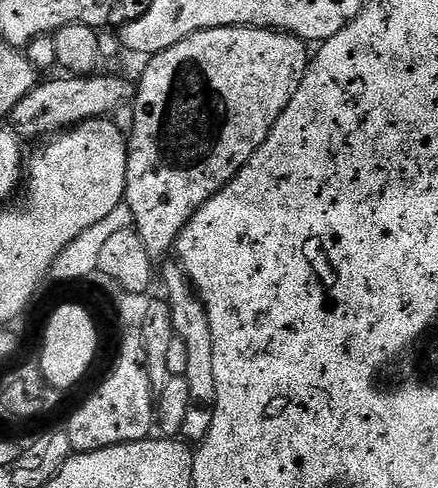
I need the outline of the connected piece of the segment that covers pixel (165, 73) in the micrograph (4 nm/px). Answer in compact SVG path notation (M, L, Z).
M225 26L224 28L212 28L211 30L201 30L184 40L180 44L172 44L164 52L153 55L150 62L142 70L142 79L137 79L136 93L132 99L132 109L134 111L134 123L128 131L128 145L126 155L128 156L128 168L126 169L126 196L124 204L132 212L134 217L133 229L138 231L140 240L144 240L144 248L148 248L150 257L158 260L161 254L166 254L175 249L178 237L182 229L192 220L192 216L212 196L216 196L222 191L233 178L252 160L252 156L268 140L270 129L280 120L280 112L288 108L292 96L296 96L296 88L306 75L308 65L307 43L296 37L294 34L283 34L281 30L261 30L255 26Z

